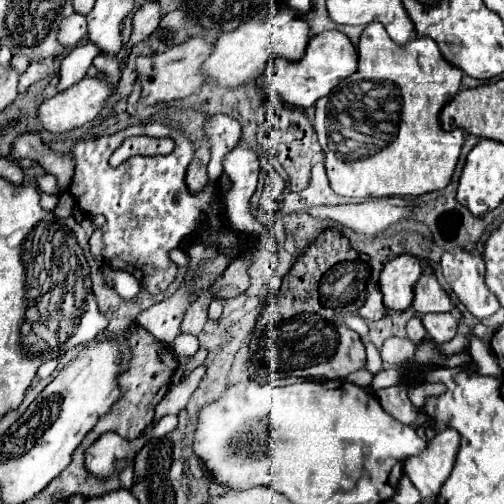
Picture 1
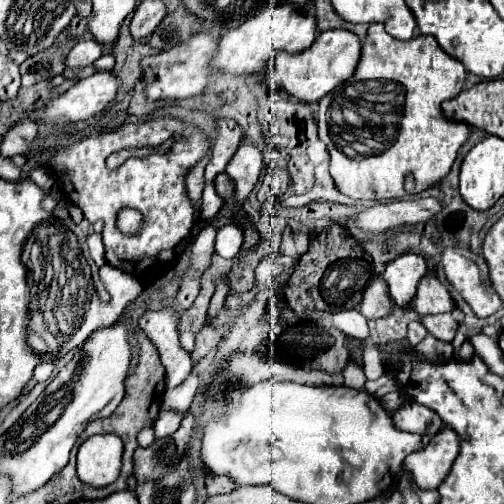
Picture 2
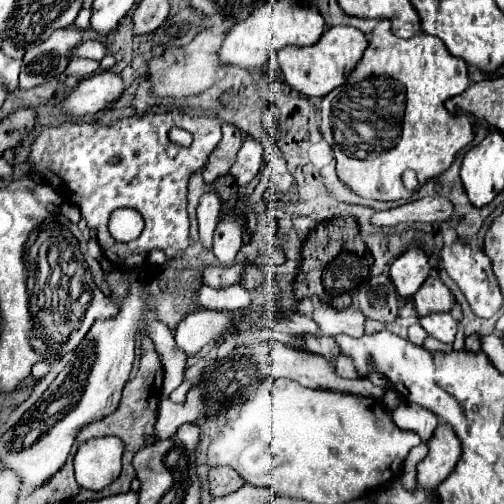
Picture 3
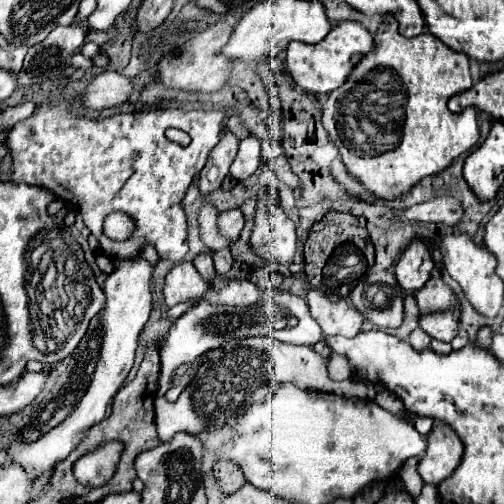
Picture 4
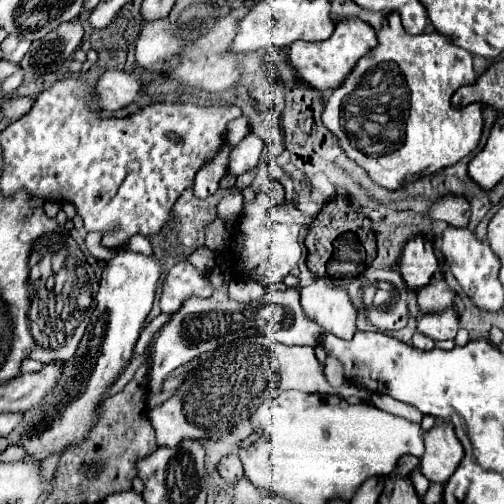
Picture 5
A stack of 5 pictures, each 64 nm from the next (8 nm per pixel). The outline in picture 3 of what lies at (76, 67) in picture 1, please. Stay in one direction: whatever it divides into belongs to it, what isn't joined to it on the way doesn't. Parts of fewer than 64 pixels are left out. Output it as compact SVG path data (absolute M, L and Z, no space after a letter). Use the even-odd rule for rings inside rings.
M84 40L80 44L80 48L76 48L74 56L80 56L80 58L90 58L90 60L102 60L106 54L106 48L102 42L92 42L92 40Z

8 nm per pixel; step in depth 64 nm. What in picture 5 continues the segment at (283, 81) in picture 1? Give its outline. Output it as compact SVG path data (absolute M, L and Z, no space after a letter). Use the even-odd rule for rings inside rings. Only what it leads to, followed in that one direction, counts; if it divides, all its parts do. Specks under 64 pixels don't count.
M348 18L348 20L340 20L336 24L336 30L334 30L332 38L328 38L328 40L322 40L322 42L304 42L304 40L300 40L300 42L292 44L290 52L288 52L288 58L296 66L300 78L306 84L324 92L324 90L338 88L344 82L344 78L352 72L356 62L376 46L378 46L376 30L360 18Z

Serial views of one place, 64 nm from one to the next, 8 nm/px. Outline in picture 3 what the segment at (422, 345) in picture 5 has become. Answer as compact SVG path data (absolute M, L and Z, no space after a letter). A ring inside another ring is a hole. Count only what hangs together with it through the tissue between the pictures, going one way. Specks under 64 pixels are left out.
M414 324L412 328L408 328L408 340L410 340L412 344L422 346L426 338L428 338L428 334L426 334L426 330L424 330L420 324Z

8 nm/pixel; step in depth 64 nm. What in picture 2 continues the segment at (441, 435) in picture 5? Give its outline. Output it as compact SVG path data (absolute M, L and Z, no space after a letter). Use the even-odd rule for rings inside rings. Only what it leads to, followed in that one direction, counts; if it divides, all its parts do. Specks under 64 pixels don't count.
M444 426L440 428L430 444L422 452L414 452L406 458L404 466L410 470L412 480L422 490L436 490L438 484L450 472L454 460L460 452L460 438L458 434Z

